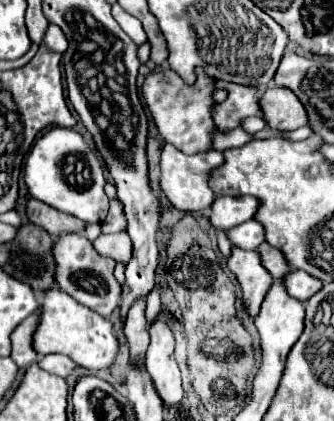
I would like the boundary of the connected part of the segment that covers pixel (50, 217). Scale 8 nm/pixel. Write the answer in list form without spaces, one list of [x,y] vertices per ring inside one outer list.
[[[29,198],[25,204],[25,214],[29,222],[45,228],[51,236],[59,236],[65,232],[83,232],[85,222],[79,218],[73,218],[71,214],[59,212],[45,202],[39,202],[35,198]]]

